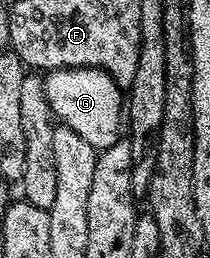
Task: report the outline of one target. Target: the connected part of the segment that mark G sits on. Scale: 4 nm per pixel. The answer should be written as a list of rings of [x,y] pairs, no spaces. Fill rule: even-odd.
[[[52,69],[43,77],[43,94],[47,97],[52,114],[60,117],[58,120],[62,124],[77,131],[95,150],[108,149],[120,141],[119,128],[125,125],[125,93],[119,82],[103,69]]]

